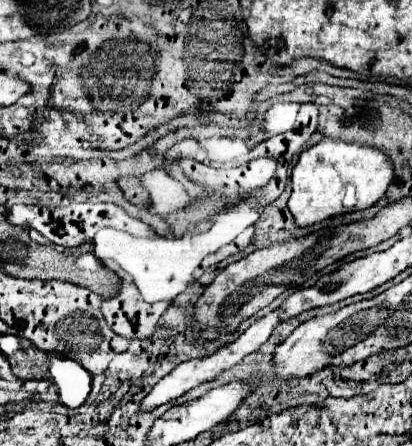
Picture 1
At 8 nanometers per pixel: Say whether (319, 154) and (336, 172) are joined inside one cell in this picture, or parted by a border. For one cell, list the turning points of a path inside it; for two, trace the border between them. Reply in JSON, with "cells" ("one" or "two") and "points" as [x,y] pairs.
{"cells":"one","points":[[335,173]]}

